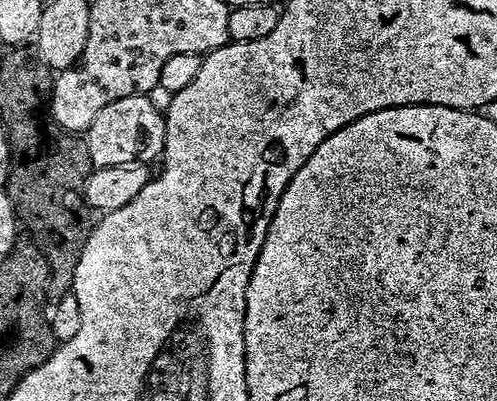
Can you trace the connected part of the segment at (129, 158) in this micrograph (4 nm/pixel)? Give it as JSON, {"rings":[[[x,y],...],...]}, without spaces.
{"rings":[[[150,94],[130,95],[121,97],[121,101],[113,101],[93,117],[93,125],[85,132],[85,155],[92,168],[108,167],[109,165],[129,165],[130,163],[154,164],[163,154],[167,121],[161,107],[151,100]]]}

